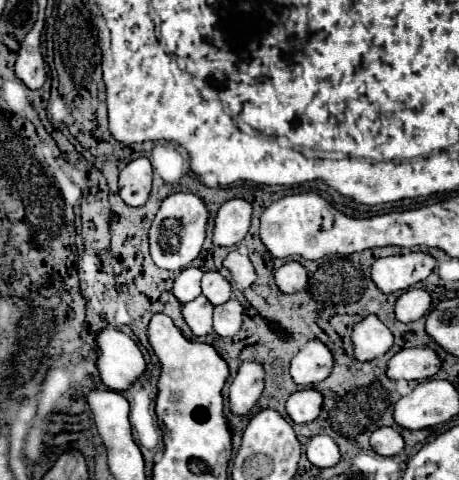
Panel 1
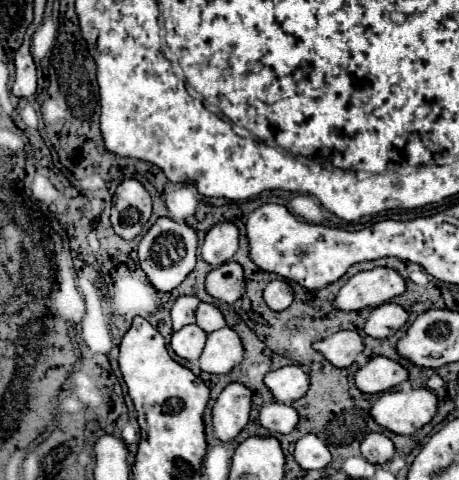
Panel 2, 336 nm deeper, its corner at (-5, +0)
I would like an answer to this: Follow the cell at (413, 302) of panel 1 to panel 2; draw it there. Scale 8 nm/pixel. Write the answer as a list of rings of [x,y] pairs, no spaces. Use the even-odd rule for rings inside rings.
[[[382,304],[372,310],[364,324],[364,332],[372,338],[388,338],[408,320],[408,312],[398,304]]]

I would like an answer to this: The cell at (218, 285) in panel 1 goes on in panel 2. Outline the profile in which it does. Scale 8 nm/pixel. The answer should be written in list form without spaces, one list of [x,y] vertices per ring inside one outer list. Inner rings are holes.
[[[200,302],[198,310],[196,310],[196,324],[198,324],[206,334],[210,334],[210,332],[220,330],[220,328],[226,326],[222,312],[220,312],[216,306],[208,304],[208,302]]]

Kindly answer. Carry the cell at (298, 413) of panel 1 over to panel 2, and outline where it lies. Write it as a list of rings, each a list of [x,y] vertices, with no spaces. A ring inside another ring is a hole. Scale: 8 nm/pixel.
[[[266,402],[260,408],[258,422],[262,428],[278,434],[290,434],[298,424],[298,412],[290,404]]]

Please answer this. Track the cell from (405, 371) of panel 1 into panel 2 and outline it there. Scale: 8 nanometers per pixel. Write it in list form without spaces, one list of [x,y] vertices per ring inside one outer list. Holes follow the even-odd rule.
[[[384,356],[372,358],[368,364],[358,368],[358,372],[354,374],[354,382],[358,390],[368,392],[368,394],[386,392],[392,386],[402,384],[404,380],[408,380],[406,368],[402,368],[398,362],[384,358]]]

